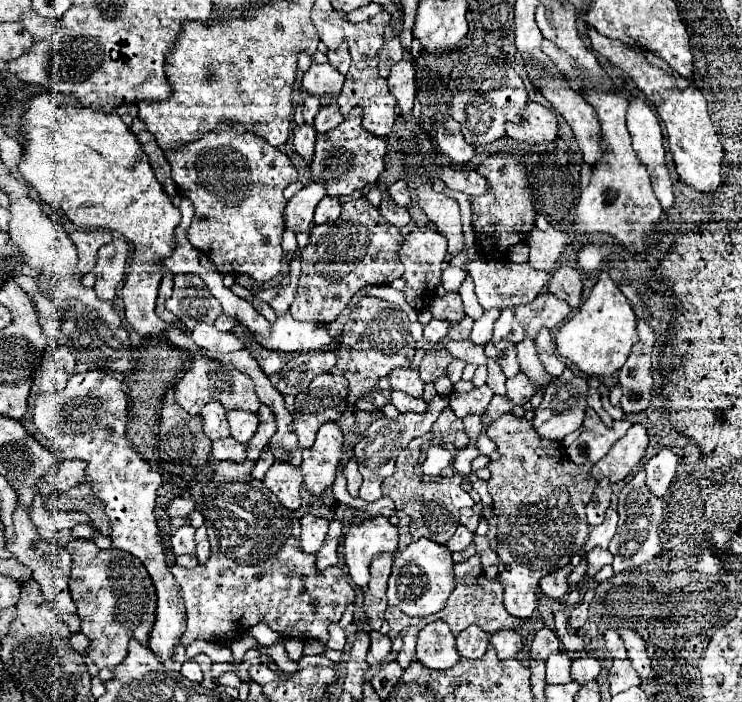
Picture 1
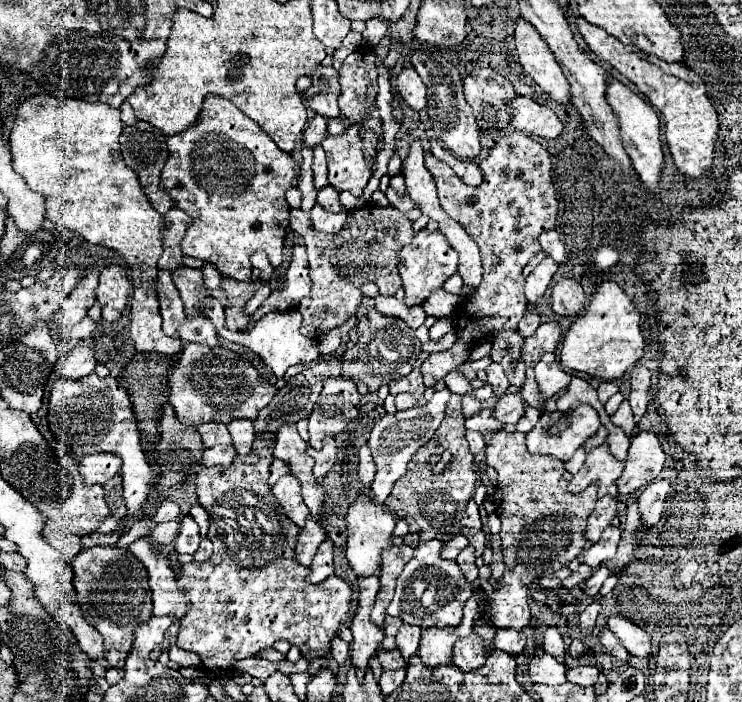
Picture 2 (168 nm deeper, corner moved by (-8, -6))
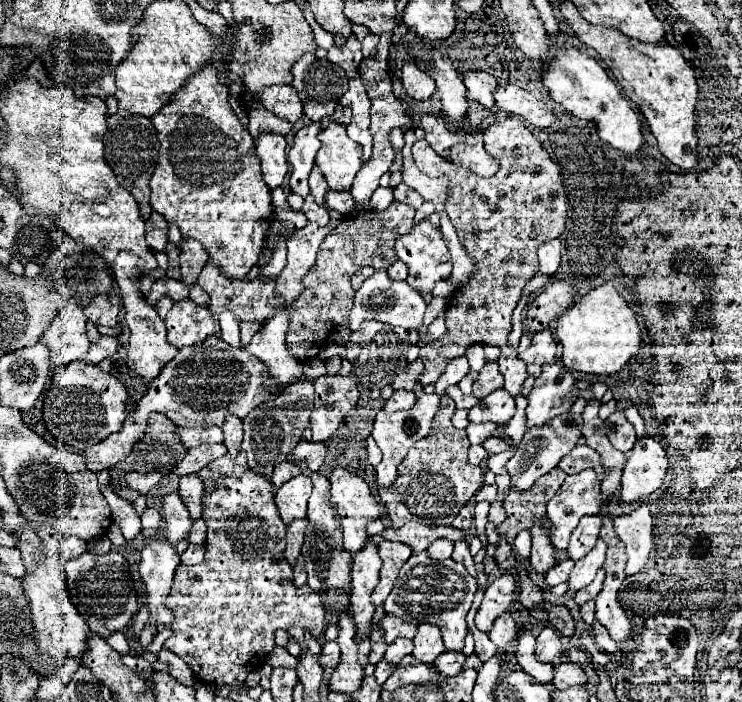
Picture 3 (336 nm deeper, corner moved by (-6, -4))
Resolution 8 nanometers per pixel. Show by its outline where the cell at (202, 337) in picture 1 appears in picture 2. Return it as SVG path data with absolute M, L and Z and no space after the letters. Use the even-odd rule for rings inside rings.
M187 316L185 322L177 328L181 342L197 342L205 346L217 346L217 332L213 330L213 322L205 316Z

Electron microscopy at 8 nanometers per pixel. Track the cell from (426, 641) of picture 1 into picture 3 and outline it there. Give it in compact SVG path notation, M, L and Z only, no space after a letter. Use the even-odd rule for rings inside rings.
M421 624L417 636L413 638L413 644L415 644L413 656L425 664L435 662L445 652L441 642L441 632L433 624Z

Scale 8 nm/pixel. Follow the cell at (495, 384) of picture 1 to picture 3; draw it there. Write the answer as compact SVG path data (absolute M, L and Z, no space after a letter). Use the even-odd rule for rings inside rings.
M487 362L483 366L483 370L479 372L479 378L473 384L473 396L485 398L493 390L499 390L499 388L503 388L503 374L499 372L499 364L497 362Z

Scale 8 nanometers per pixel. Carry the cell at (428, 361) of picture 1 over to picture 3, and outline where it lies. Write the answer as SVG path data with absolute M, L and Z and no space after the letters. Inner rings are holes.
M533 132L509 138L507 142L503 142L503 138L499 140L499 136L497 140L491 136L491 144L487 142L487 152L497 160L499 170L491 178L477 178L469 174L469 170L445 162L445 158L441 158L429 146L429 142L417 140L413 146L413 158L421 172L449 180L445 210L477 266L469 284L455 290L453 302L445 312L449 332L437 342L421 348L419 358L425 370L419 380L423 386L437 382L437 378L445 372L447 362L463 356L469 344L491 344L501 350L499 366L501 374L507 378L505 390L511 396L517 396L521 394L521 384L527 378L527 370L517 358L517 350L507 346L511 334L511 314L525 282L539 266L537 246L543 240L561 238L565 234L565 222L569 222L569 198L565 198L565 190L561 190L557 162L549 158L547 144Z

